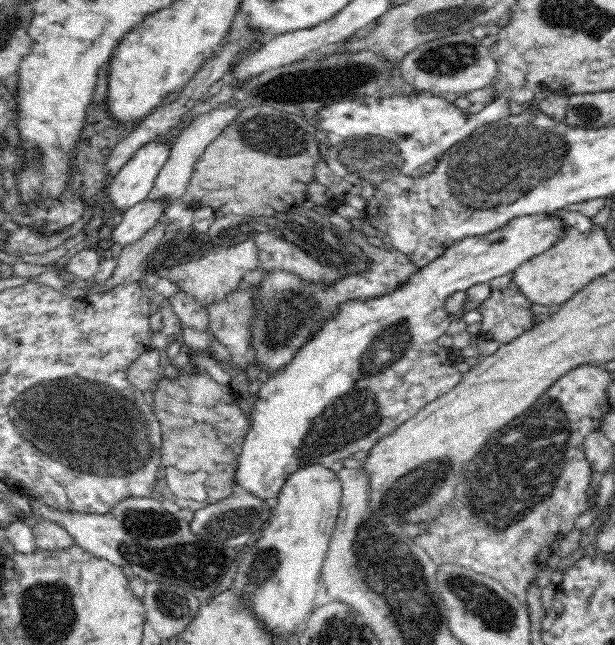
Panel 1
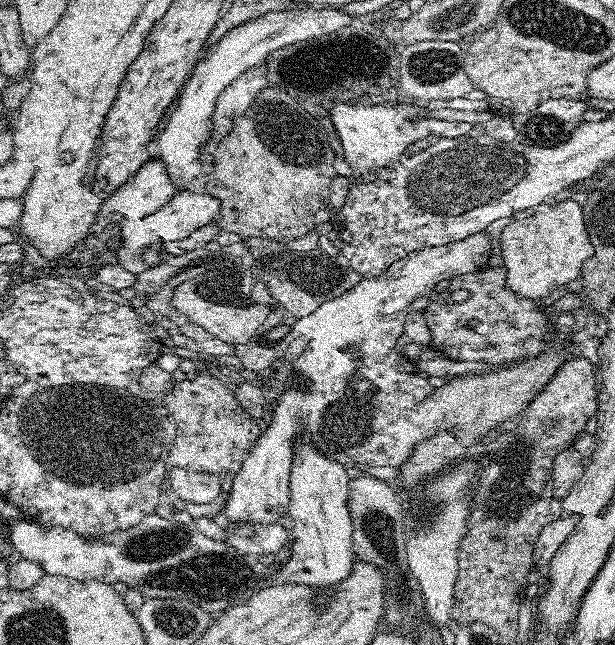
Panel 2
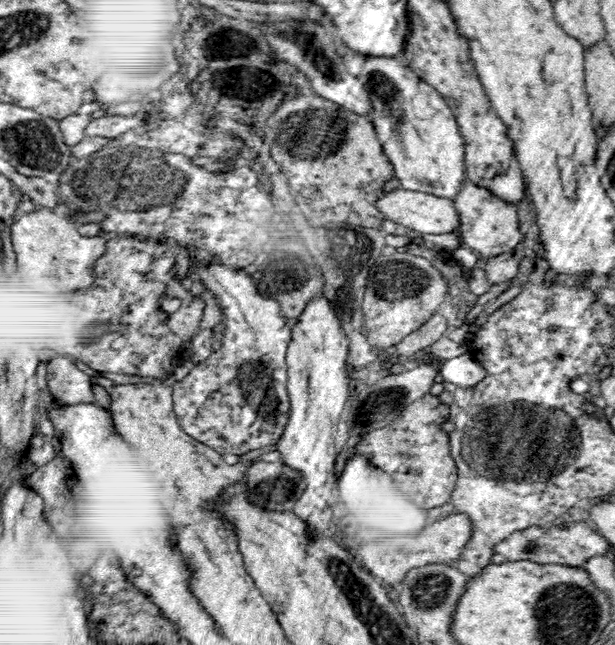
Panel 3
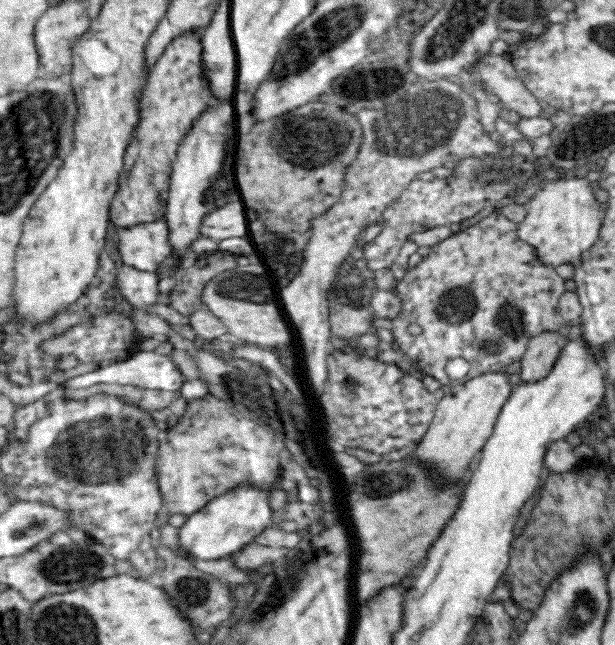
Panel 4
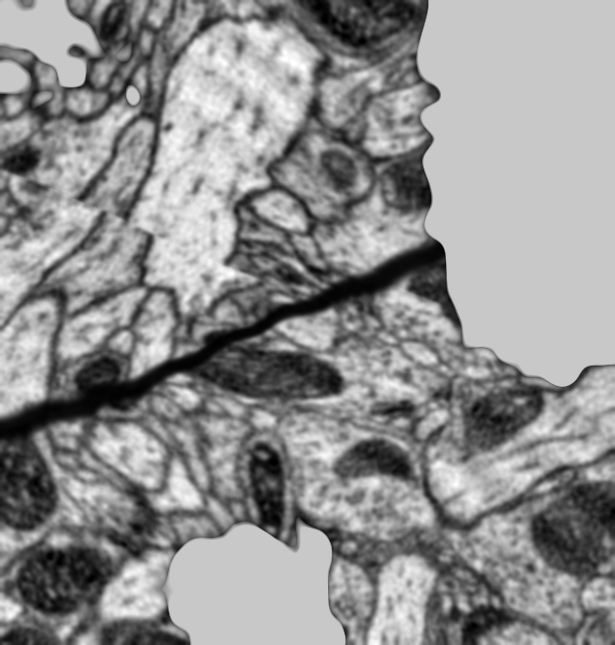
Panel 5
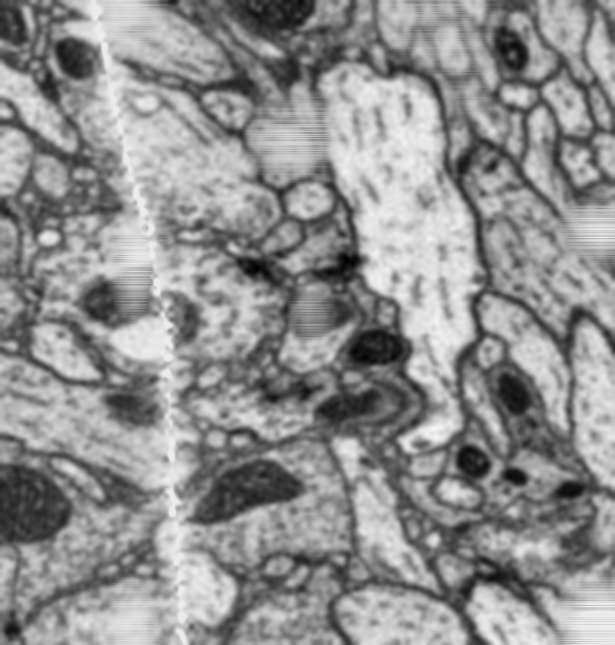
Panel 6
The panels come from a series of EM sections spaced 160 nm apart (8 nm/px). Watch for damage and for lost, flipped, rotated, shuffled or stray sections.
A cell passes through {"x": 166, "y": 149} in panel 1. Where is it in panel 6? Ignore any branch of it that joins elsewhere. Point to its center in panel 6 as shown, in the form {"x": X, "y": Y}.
{"x": 531, "y": 348}

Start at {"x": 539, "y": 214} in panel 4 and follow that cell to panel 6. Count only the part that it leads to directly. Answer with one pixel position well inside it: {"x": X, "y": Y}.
{"x": 0, "y": 158}

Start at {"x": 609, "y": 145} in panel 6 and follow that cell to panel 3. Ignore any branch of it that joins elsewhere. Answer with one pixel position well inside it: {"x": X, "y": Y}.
{"x": 577, "y": 11}

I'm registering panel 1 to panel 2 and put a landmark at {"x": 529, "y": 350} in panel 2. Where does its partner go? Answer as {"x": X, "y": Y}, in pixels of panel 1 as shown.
{"x": 547, "y": 339}

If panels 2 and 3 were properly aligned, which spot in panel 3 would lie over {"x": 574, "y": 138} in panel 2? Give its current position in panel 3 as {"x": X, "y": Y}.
{"x": 13, "y": 155}

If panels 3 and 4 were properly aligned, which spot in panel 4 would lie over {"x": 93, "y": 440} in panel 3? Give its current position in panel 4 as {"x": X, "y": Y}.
{"x": 513, "y": 443}

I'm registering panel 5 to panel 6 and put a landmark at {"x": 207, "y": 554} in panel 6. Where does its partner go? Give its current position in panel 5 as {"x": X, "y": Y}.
{"x": 421, "y": 531}

